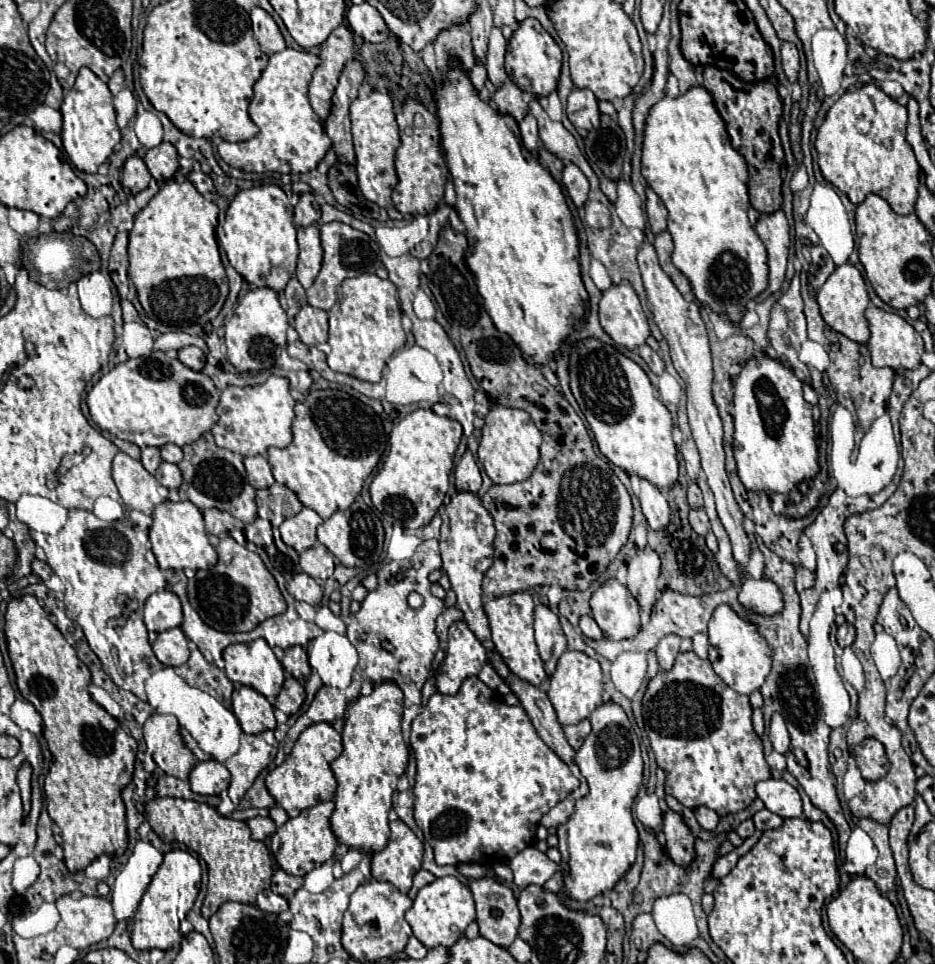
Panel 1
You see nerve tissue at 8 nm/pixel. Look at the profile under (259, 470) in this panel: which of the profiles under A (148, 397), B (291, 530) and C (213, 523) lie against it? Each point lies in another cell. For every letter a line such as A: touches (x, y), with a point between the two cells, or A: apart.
A: apart
B: apart
C: apart

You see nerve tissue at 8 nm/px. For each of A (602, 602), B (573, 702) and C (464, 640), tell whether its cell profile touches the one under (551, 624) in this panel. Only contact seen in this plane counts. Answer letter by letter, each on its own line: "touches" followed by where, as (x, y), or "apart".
A: apart
B: touches (556, 662)
C: apart

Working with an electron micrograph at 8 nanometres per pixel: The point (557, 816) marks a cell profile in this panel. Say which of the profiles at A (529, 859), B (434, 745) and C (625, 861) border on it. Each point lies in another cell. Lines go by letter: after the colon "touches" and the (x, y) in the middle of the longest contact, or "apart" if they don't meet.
A: apart
B: touches (566, 795)
C: touches (579, 798)

